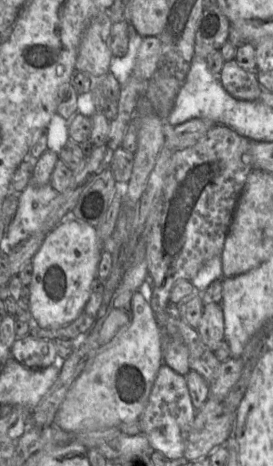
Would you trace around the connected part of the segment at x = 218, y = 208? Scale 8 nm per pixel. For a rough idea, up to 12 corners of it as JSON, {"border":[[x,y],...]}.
{"border":[[214,125],[173,152],[138,238],[149,305],[221,256],[253,170]]}

